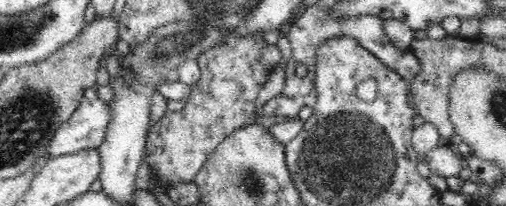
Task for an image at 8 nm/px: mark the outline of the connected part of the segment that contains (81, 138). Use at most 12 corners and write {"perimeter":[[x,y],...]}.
{"perimeter":[[89,88],[73,115],[54,133],[49,159],[99,148],[110,105]]}

